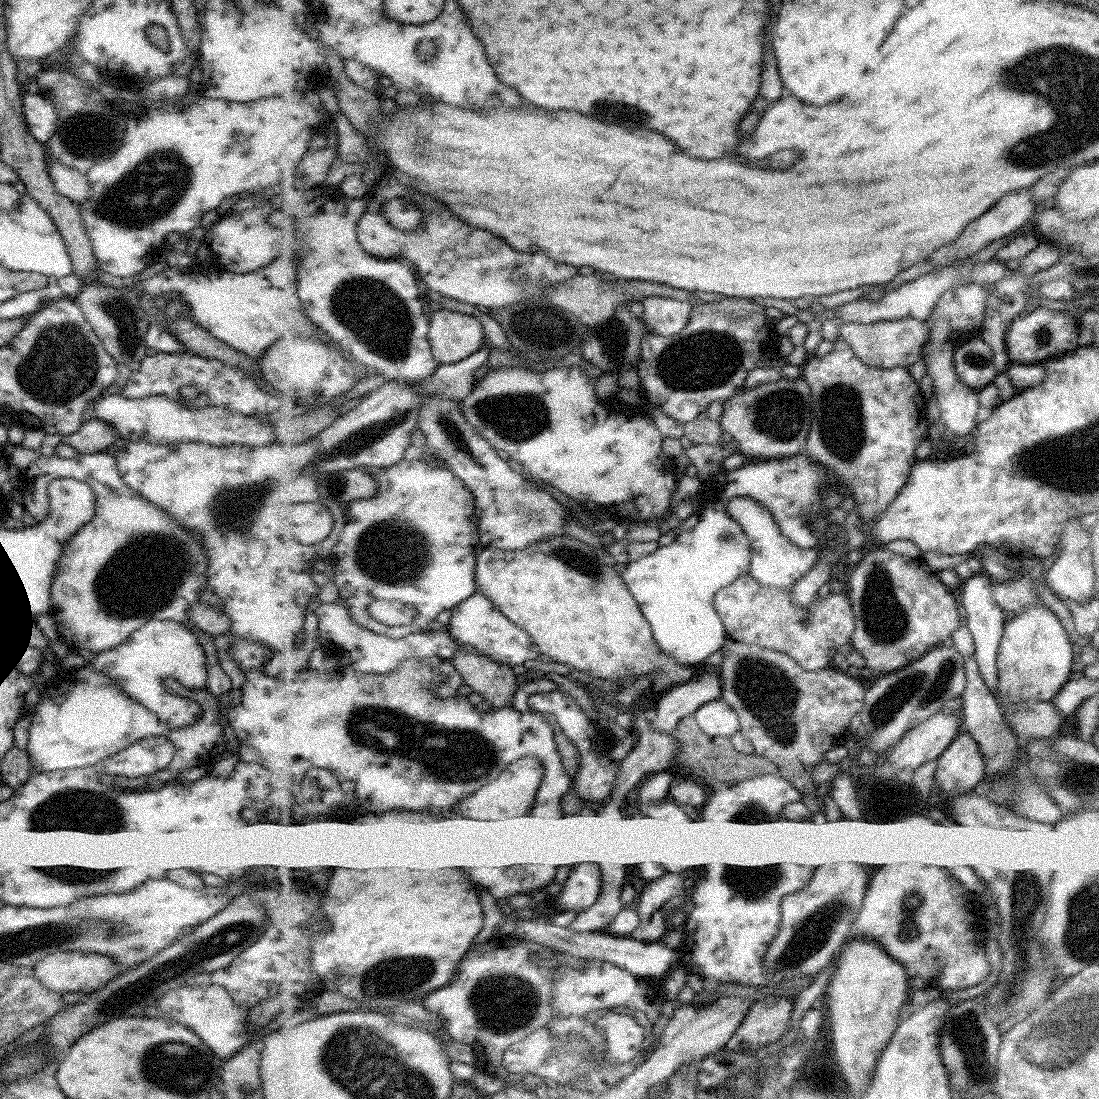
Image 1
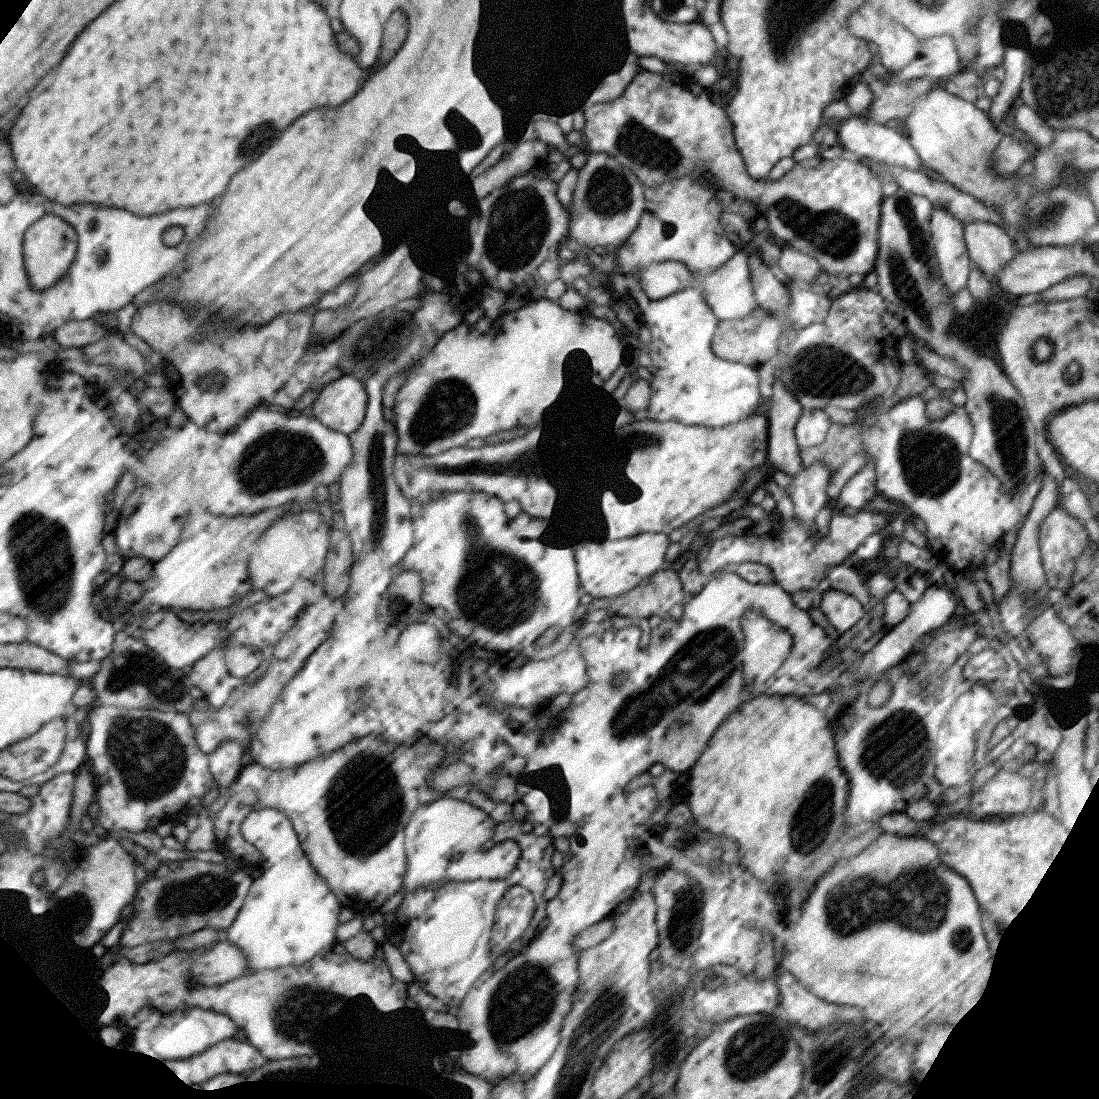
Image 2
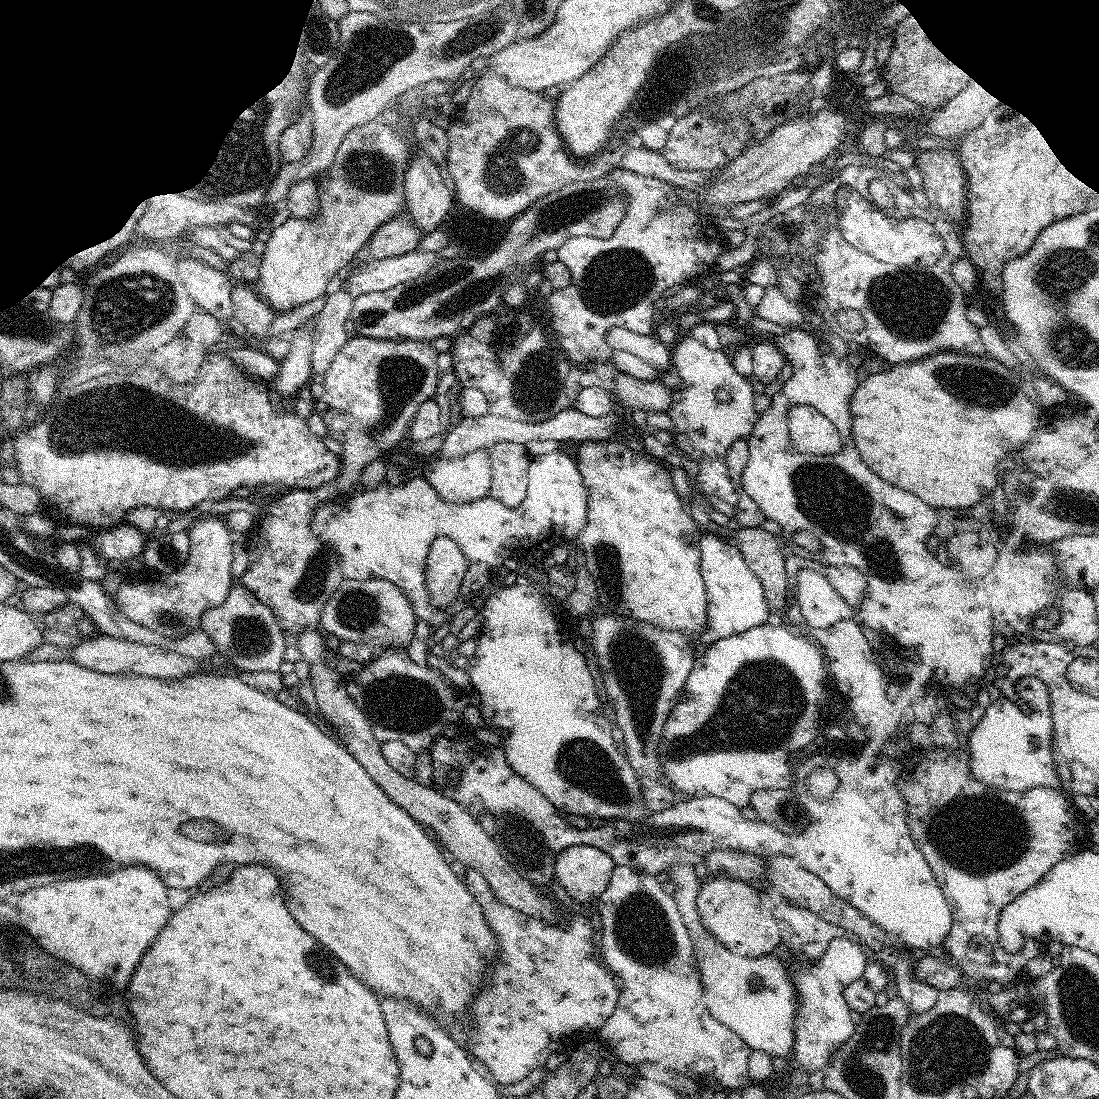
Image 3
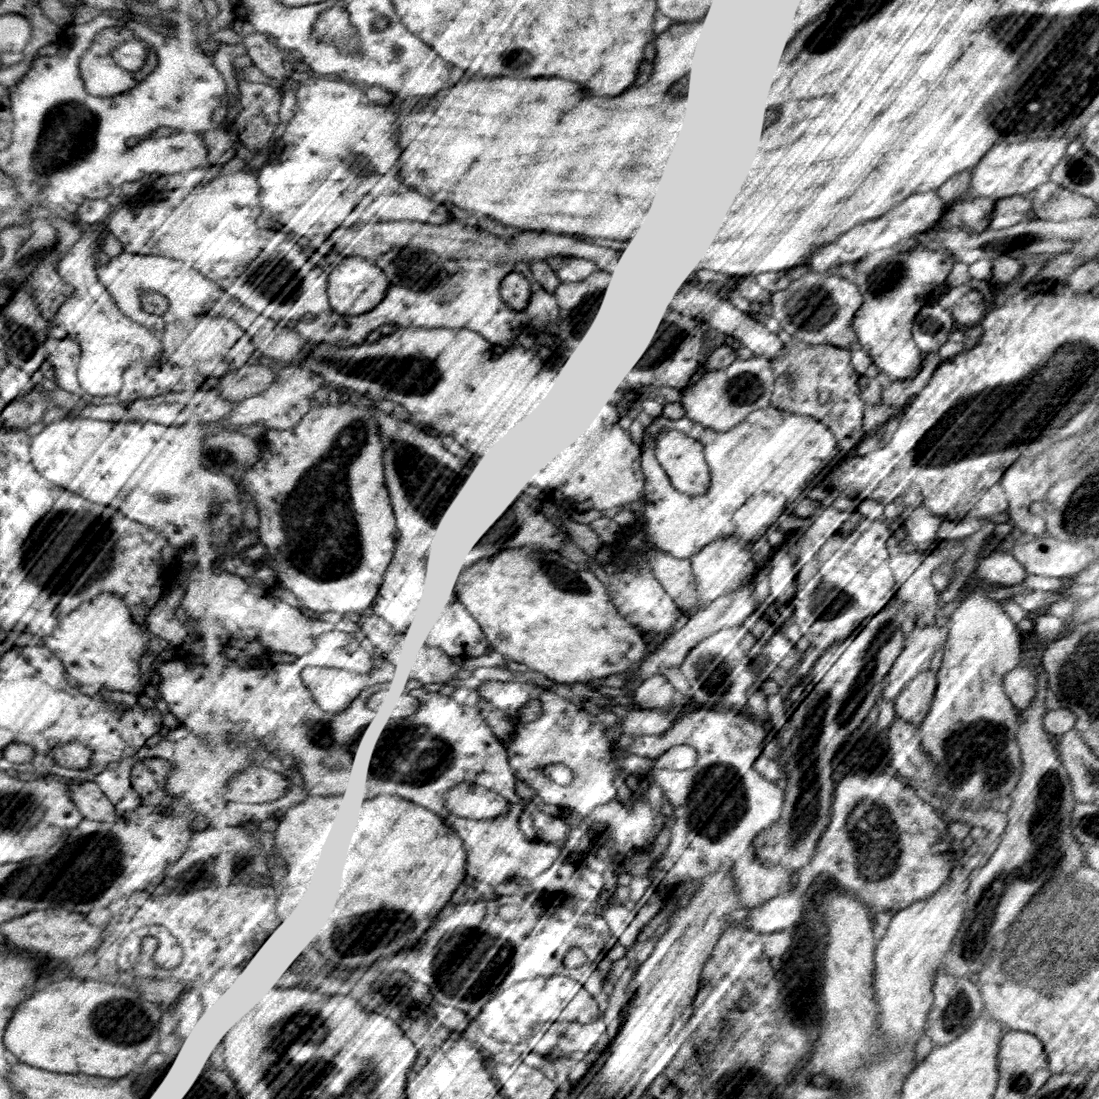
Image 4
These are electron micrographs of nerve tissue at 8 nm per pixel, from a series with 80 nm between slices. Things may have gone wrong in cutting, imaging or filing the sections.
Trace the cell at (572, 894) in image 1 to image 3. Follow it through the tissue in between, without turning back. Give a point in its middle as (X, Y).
(768, 361)

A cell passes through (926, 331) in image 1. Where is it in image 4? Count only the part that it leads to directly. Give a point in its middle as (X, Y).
(820, 309)

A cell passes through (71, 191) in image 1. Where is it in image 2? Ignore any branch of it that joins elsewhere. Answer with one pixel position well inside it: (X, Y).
(2, 628)

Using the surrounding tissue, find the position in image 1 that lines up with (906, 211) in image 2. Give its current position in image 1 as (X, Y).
(945, 673)

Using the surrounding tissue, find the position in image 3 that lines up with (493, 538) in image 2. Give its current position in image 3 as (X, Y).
(713, 714)

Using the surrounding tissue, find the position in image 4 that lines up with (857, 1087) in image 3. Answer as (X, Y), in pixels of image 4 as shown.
(15, 281)

